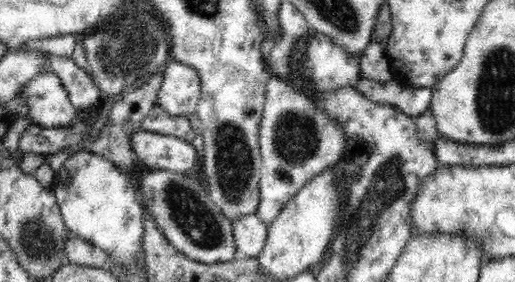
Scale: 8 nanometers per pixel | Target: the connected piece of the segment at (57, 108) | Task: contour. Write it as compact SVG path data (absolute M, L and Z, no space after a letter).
M49 70L25 83L18 96L26 98L27 117L32 125L60 128L77 116L77 108L70 102L59 76Z

